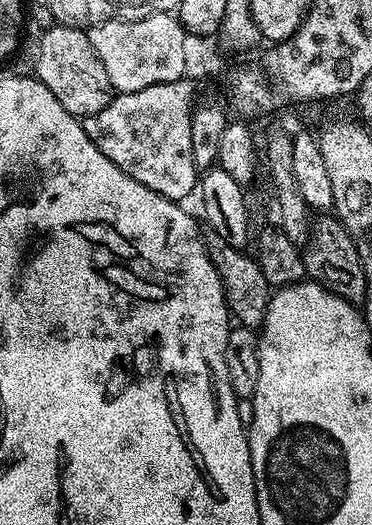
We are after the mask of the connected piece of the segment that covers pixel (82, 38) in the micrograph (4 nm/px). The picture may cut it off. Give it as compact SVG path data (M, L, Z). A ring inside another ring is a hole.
M56 23L42 33L39 40L39 53L35 56L33 75L40 80L69 110L77 117L92 116L105 106L109 106L113 89L109 82L109 74L105 74L105 66L101 66L101 58L87 41L87 33L81 28L68 28L66 24Z

